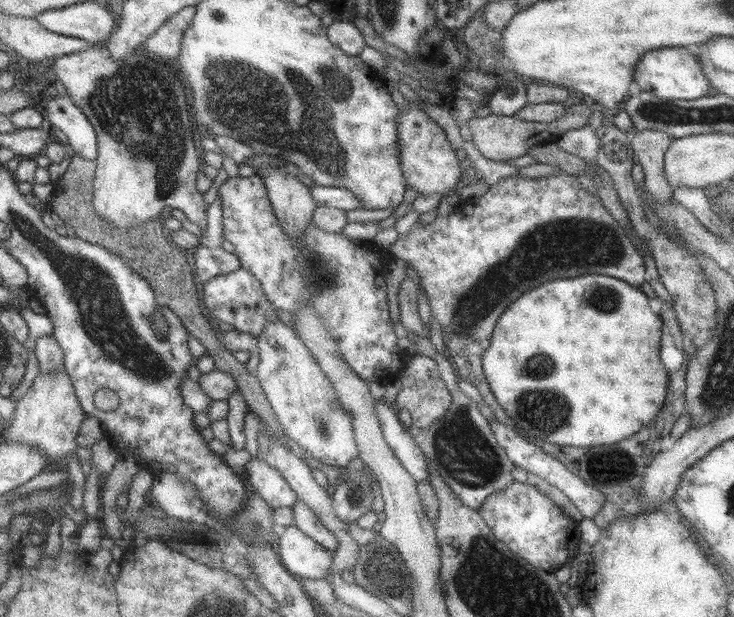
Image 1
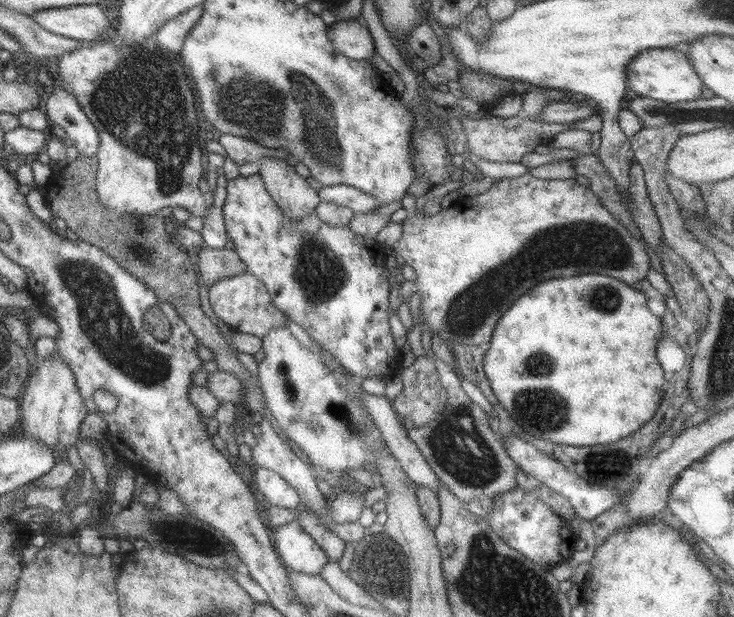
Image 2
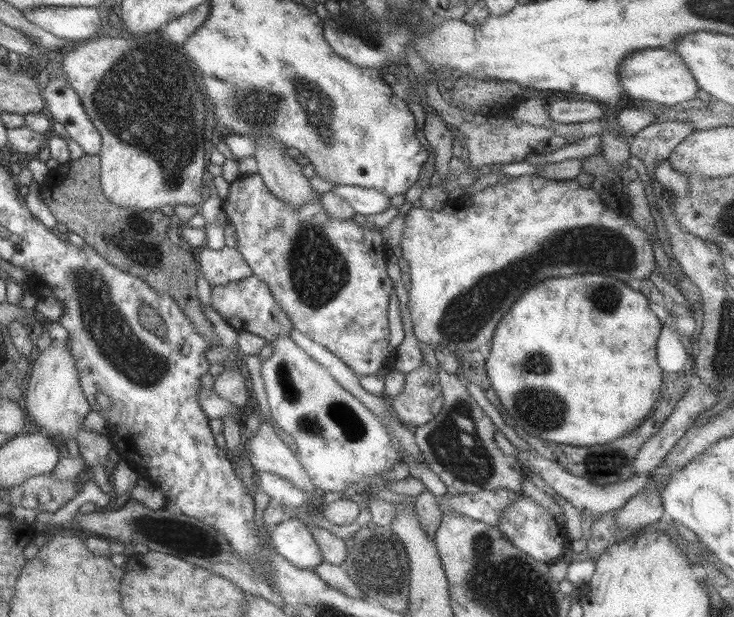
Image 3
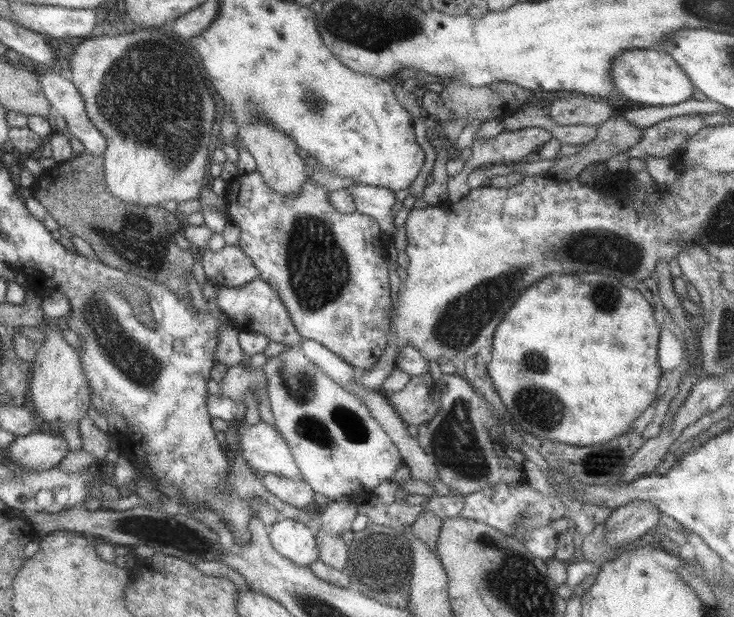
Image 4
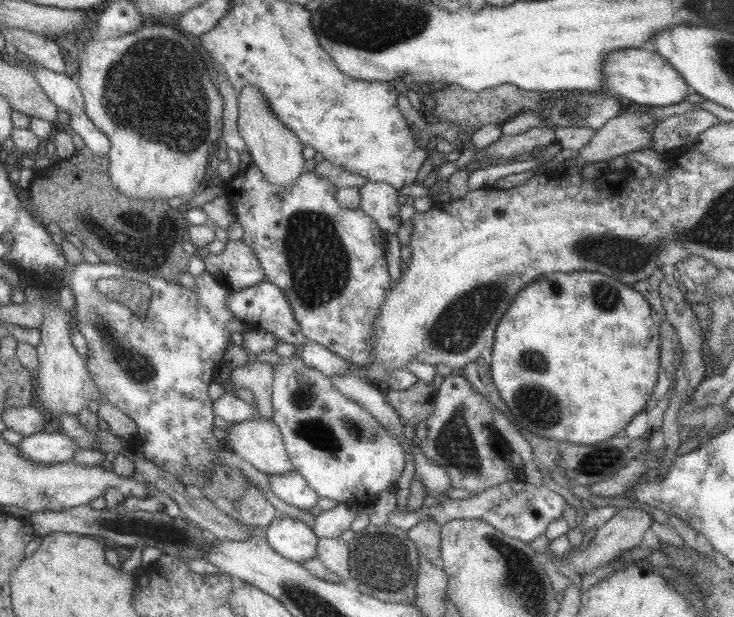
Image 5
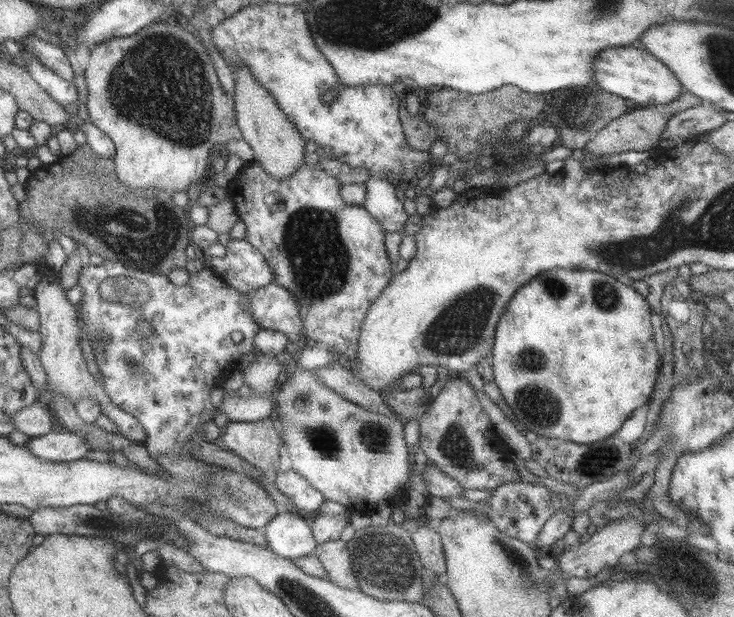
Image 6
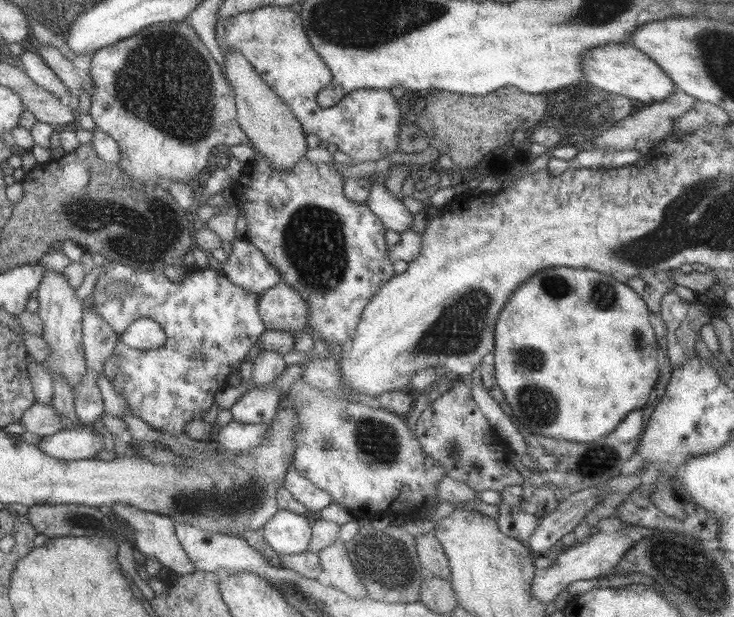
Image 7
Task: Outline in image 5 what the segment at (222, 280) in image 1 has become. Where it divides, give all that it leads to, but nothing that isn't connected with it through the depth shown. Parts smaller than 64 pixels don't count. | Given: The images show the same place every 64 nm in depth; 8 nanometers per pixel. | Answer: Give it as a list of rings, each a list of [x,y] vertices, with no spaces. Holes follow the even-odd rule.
[[[265,279],[242,289],[230,289],[225,299],[225,306],[234,316],[242,320],[244,324],[250,326],[252,330],[264,330],[270,332],[279,342],[287,342],[301,352],[301,347],[308,340],[300,333],[300,326],[294,319],[287,299],[278,288],[267,282]]]

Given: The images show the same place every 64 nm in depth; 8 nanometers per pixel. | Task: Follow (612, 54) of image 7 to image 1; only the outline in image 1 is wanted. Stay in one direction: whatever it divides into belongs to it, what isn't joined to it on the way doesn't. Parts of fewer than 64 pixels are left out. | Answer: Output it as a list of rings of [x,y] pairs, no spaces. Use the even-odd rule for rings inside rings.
[[[663,47],[645,52],[635,65],[632,77],[641,91],[667,100],[693,100],[705,96],[710,87],[698,58],[685,47]]]

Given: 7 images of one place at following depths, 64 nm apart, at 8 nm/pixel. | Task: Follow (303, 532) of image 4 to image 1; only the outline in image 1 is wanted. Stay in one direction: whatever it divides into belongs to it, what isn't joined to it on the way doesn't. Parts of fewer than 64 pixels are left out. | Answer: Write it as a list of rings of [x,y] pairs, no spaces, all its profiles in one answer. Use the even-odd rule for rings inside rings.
[[[296,526],[279,529],[275,550],[283,568],[299,580],[326,579],[332,565],[332,552],[303,534]]]

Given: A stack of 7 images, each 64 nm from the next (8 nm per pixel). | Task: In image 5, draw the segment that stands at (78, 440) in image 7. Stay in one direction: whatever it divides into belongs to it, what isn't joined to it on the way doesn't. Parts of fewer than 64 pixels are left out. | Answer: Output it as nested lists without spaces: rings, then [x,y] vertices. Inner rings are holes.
[[[41,431],[21,437],[16,444],[16,449],[23,458],[43,466],[69,461],[73,452],[79,450],[73,440],[65,436],[65,433]]]

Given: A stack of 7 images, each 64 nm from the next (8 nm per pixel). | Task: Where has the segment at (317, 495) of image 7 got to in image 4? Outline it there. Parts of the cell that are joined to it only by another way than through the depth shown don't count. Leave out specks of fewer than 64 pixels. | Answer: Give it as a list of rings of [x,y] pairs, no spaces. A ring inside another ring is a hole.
[[[264,473],[261,476],[261,484],[265,490],[295,508],[314,509],[313,491],[302,480],[287,480],[285,477],[273,473]]]

